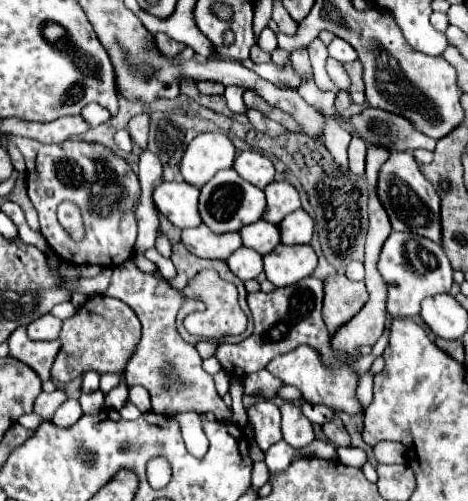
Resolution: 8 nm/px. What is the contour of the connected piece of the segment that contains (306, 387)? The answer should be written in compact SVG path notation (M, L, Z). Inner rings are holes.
M301 345L297 349L293 349L291 353L285 353L281 357L275 357L269 365L267 371L271 371L273 377L277 377L279 381L283 381L283 385L293 385L301 391L301 395L309 401L309 403L319 403L319 405L327 405L333 411L345 411L345 413L357 413L361 411L361 405L355 397L355 387L357 387L357 377L351 369L347 369L345 365L335 367L333 371L323 367L321 357L317 353L313 353L311 347Z

